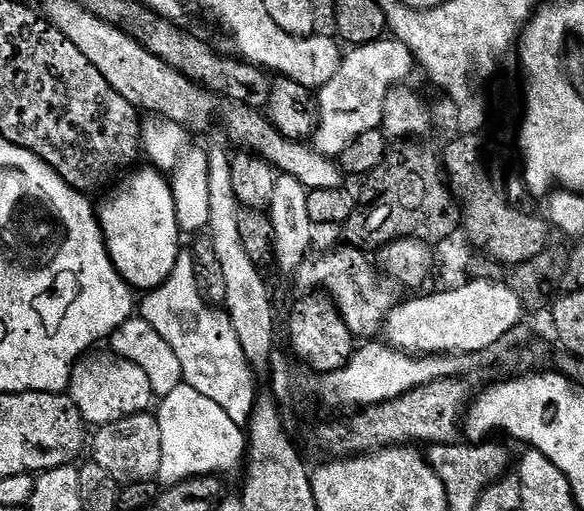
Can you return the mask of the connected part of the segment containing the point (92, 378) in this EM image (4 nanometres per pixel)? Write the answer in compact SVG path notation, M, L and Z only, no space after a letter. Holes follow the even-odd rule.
M90 353L77 359L69 377L68 395L79 408L90 427L100 428L118 422L120 418L144 414L154 405L155 395L151 388L151 380L143 373L143 368L131 364L131 360L123 360L119 355ZM90 357L90 358L89 358Z

